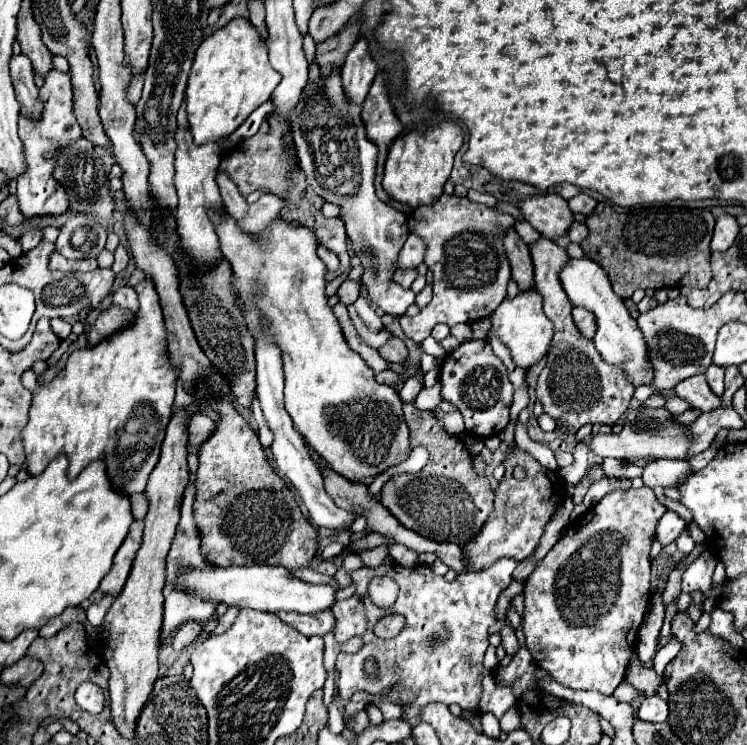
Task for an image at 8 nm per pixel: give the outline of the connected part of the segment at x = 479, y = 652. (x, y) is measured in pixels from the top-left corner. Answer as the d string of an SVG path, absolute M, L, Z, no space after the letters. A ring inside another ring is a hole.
M385 558L377 568L361 566L351 572L357 586L355 594L343 602L335 602L331 608L337 626L335 638L345 644L353 636L363 640L363 646L355 654L339 652L337 656L337 692L341 698L351 698L355 692L369 692L401 702L405 708L403 720L415 726L419 724L419 710L429 702L459 704L463 710L493 712L501 718L517 700L511 688L497 686L493 672L483 670L483 654L489 646L489 626L495 624L495 602L499 594L511 584L511 574L517 568L515 558L499 558L489 568L479 572L459 574L455 582L447 582L443 576L431 572L429 566L399 566L395 560ZM375 576L389 576L399 584L399 598L391 608L377 608L369 594L367 584ZM389 614L403 614L407 624L403 632L393 640L381 640L373 634L373 626L379 618ZM365 658L377 658L377 676L367 676L363 670Z

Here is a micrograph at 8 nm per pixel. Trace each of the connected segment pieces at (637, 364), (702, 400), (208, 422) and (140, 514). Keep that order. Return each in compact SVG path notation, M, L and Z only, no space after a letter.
M571 258L571 262L561 270L561 282L573 306L583 306L595 314L597 334L593 340L603 360L607 360L607 364L619 366L635 388L643 384L649 386L653 382L653 370L649 364L649 352L645 346L645 338L637 326L637 320L631 318L625 302L613 292L605 270L589 258L581 258L581 260Z
M695 374L691 378L685 378L675 386L675 392L679 398L687 400L693 408L699 408L701 412L711 412L723 404L721 396L715 396L705 380L705 374Z
M209 416L207 418L189 418L187 420L189 446L197 450L203 444L203 440L213 432L213 428L215 428L215 420L211 420Z
M133 494L131 504L133 504L133 518L143 520L145 514L147 514L147 498L145 498L145 494Z

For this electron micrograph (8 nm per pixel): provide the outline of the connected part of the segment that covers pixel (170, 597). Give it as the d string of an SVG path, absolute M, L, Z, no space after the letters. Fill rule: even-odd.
M173 590L165 598L165 612L163 612L163 626L161 626L161 642L167 640L181 624L187 620L207 622L215 614L215 604L199 600L191 594L181 594L179 590Z

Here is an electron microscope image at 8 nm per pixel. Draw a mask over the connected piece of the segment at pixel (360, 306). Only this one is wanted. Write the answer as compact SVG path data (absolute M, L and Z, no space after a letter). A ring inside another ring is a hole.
M361 296L357 302L355 302L355 310L359 314L359 318L363 320L363 324L369 328L369 330L381 330L383 324L381 324L381 318L371 310L369 302L365 296Z

